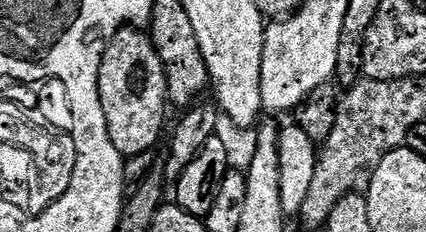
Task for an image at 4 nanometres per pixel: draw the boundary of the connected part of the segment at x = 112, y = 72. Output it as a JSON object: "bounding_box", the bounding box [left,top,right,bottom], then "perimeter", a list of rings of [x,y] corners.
{"bounding_box":[98,28,168,159],"perimeter":[[[143,28],[119,29],[102,55],[98,75],[98,91],[102,111],[106,111],[106,127],[114,147],[127,159],[140,152],[157,148],[156,140],[164,129],[164,105],[168,95],[168,80],[158,51],[152,46],[151,36]]]}

